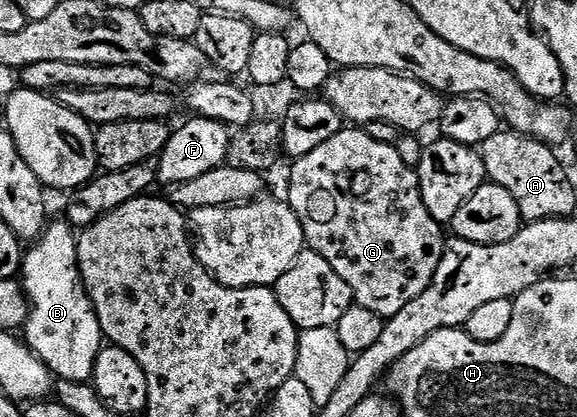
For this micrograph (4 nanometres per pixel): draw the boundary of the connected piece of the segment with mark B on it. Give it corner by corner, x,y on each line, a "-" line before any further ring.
66,222
54,223
30,244
31,251
29,247
23,257
21,284
30,303
25,342
52,376
64,383
90,384
95,374
95,362
105,346
105,336
79,274
76,232

